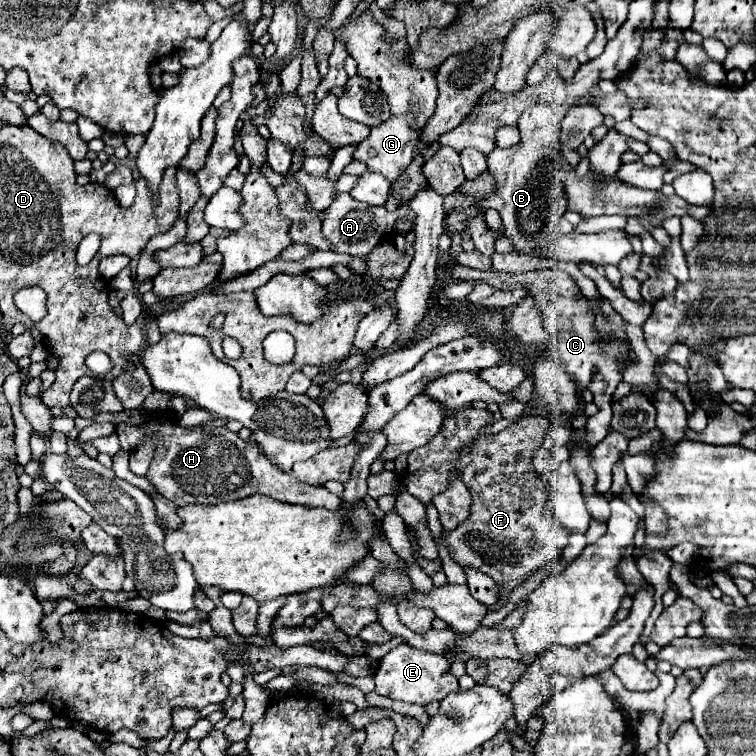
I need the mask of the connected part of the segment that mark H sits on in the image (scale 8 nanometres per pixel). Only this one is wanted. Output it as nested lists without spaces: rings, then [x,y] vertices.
[[[148,416],[144,422],[150,436],[158,436],[158,448],[148,468],[148,480],[152,486],[172,500],[176,506],[186,504],[218,504],[230,500],[242,500],[252,494],[264,494],[278,502],[338,510],[340,498],[322,486],[310,486],[296,480],[294,472],[282,472],[276,468],[252,440],[240,440],[226,428],[200,430],[182,428],[170,416]]]

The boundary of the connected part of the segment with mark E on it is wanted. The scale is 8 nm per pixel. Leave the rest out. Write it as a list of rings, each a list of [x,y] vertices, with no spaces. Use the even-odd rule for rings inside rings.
[[[400,644],[398,648],[390,650],[374,676],[375,692],[380,696],[388,696],[394,700],[402,700],[402,702],[412,702],[412,704],[430,704],[432,700],[444,700],[444,696],[448,696],[450,692],[456,692],[458,686],[458,678],[450,672],[450,662],[446,656],[432,654],[432,652],[424,652],[424,650],[416,650],[410,648],[408,644]]]

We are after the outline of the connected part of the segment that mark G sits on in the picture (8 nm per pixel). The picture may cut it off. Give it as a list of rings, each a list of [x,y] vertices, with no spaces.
[[[408,112],[408,116],[390,116],[388,122],[378,124],[376,128],[370,130],[370,136],[358,144],[354,158],[368,164],[370,172],[380,172],[386,180],[392,182],[396,180],[400,170],[414,160],[420,134],[422,132],[416,132],[416,128],[412,128],[412,112]]]

